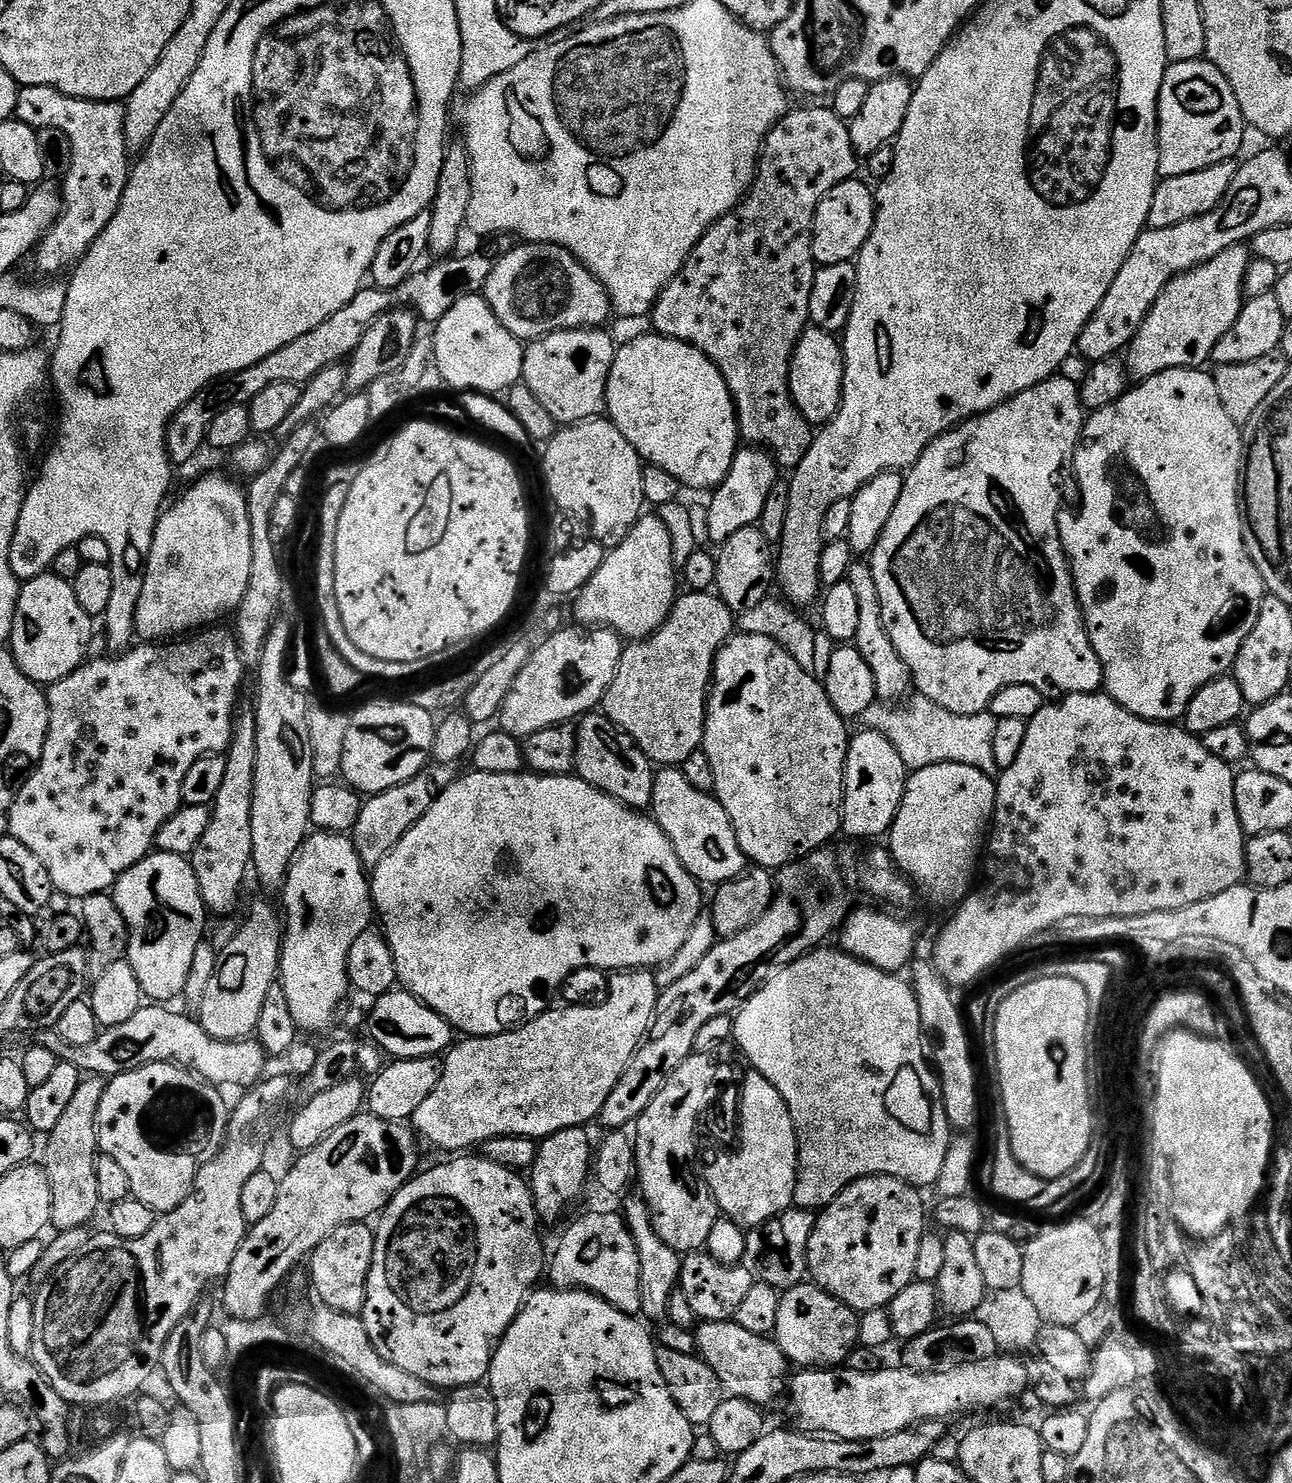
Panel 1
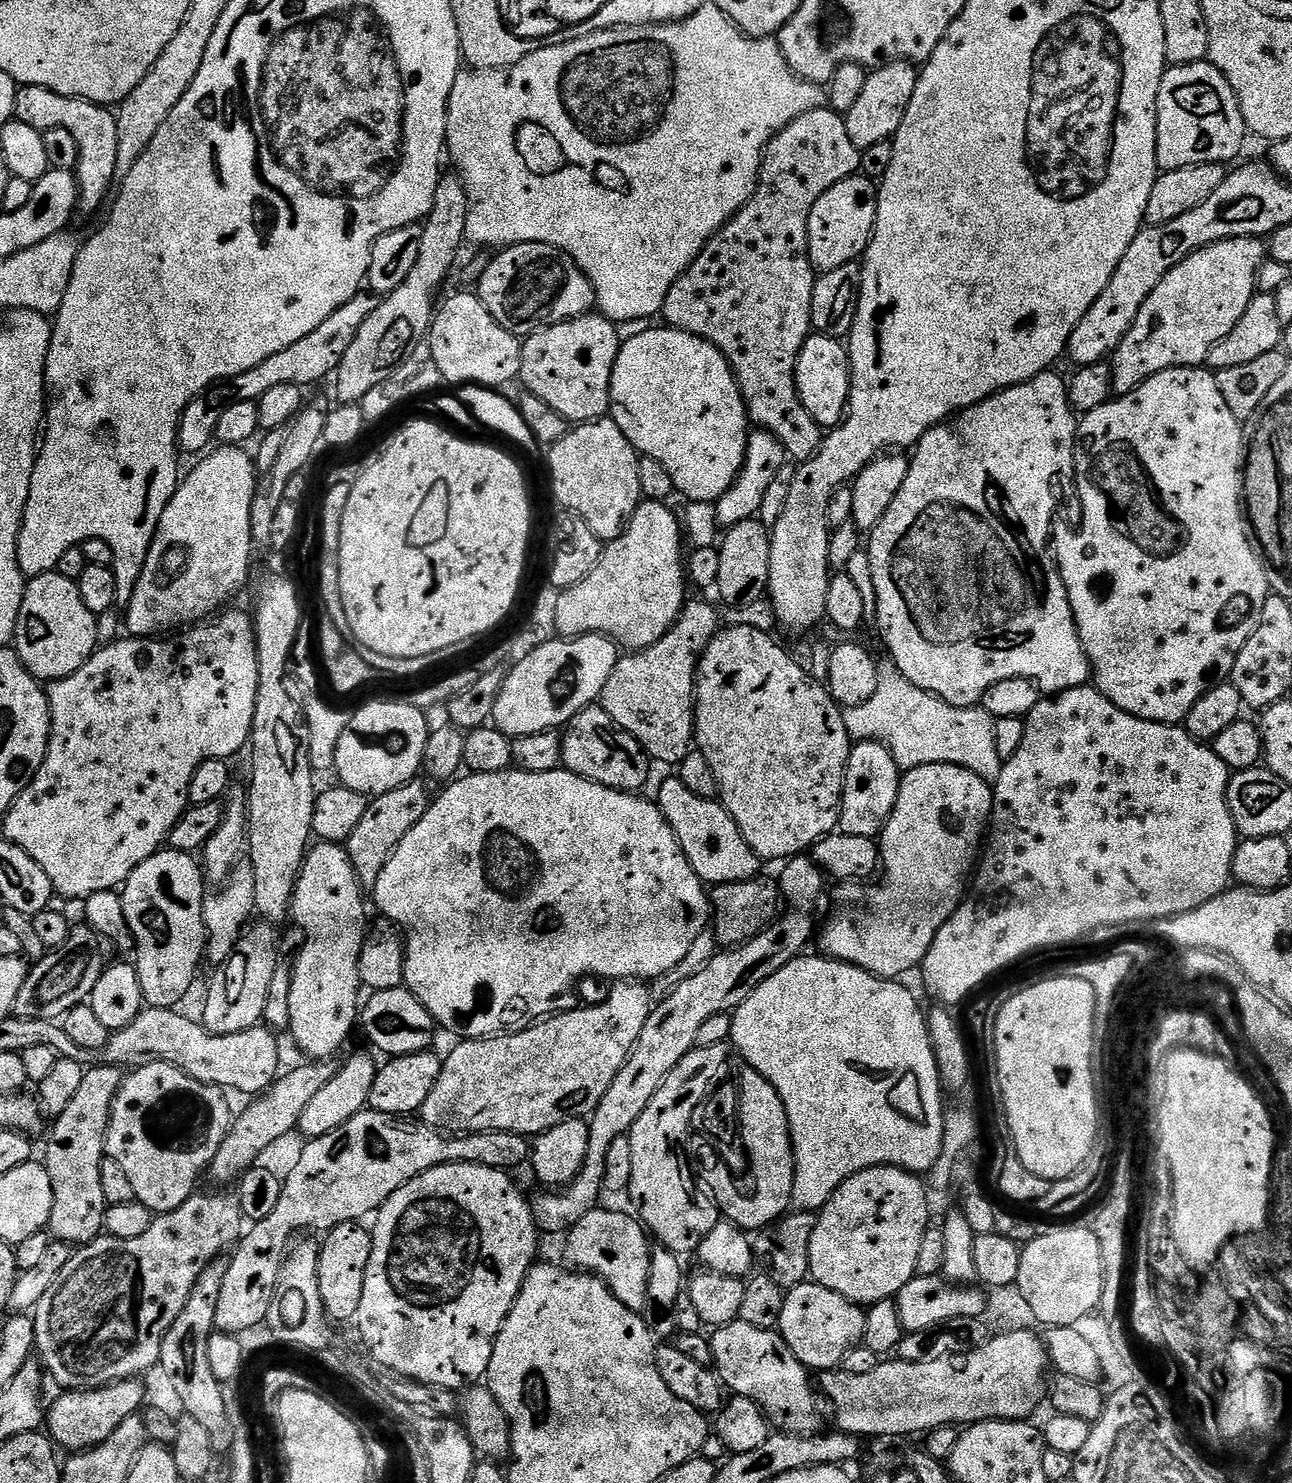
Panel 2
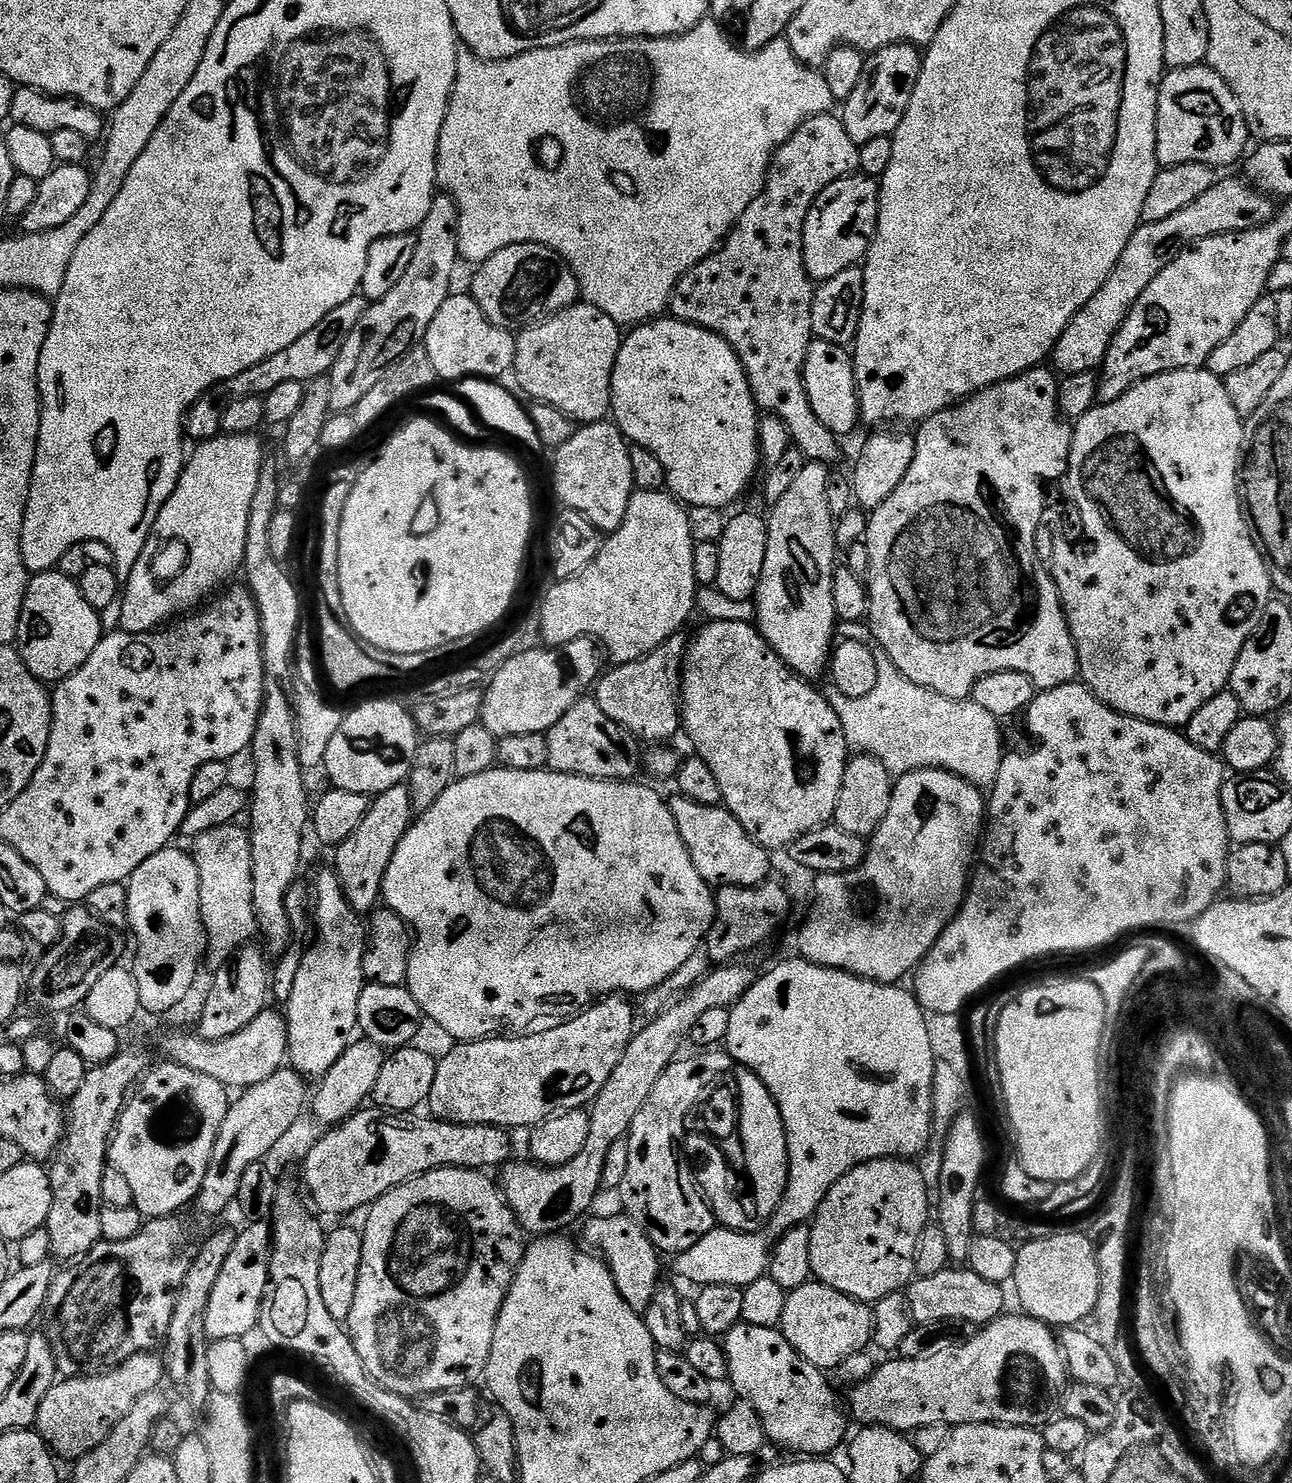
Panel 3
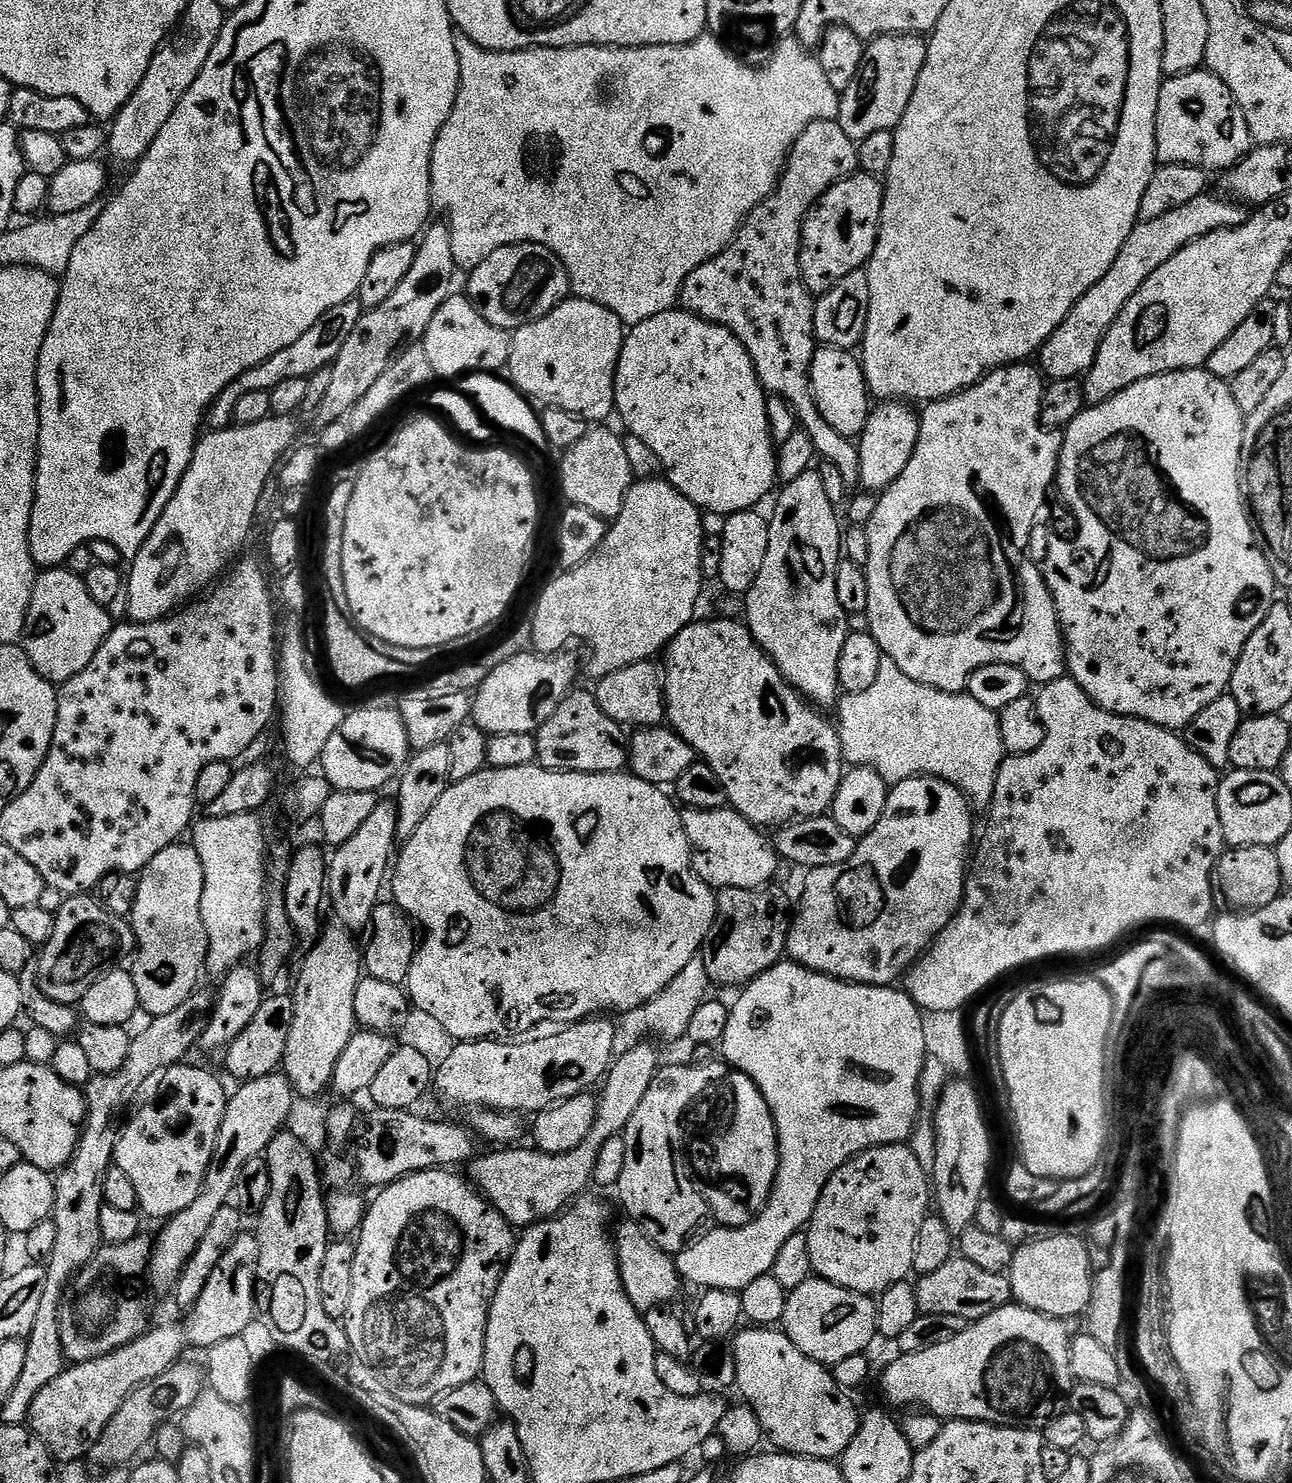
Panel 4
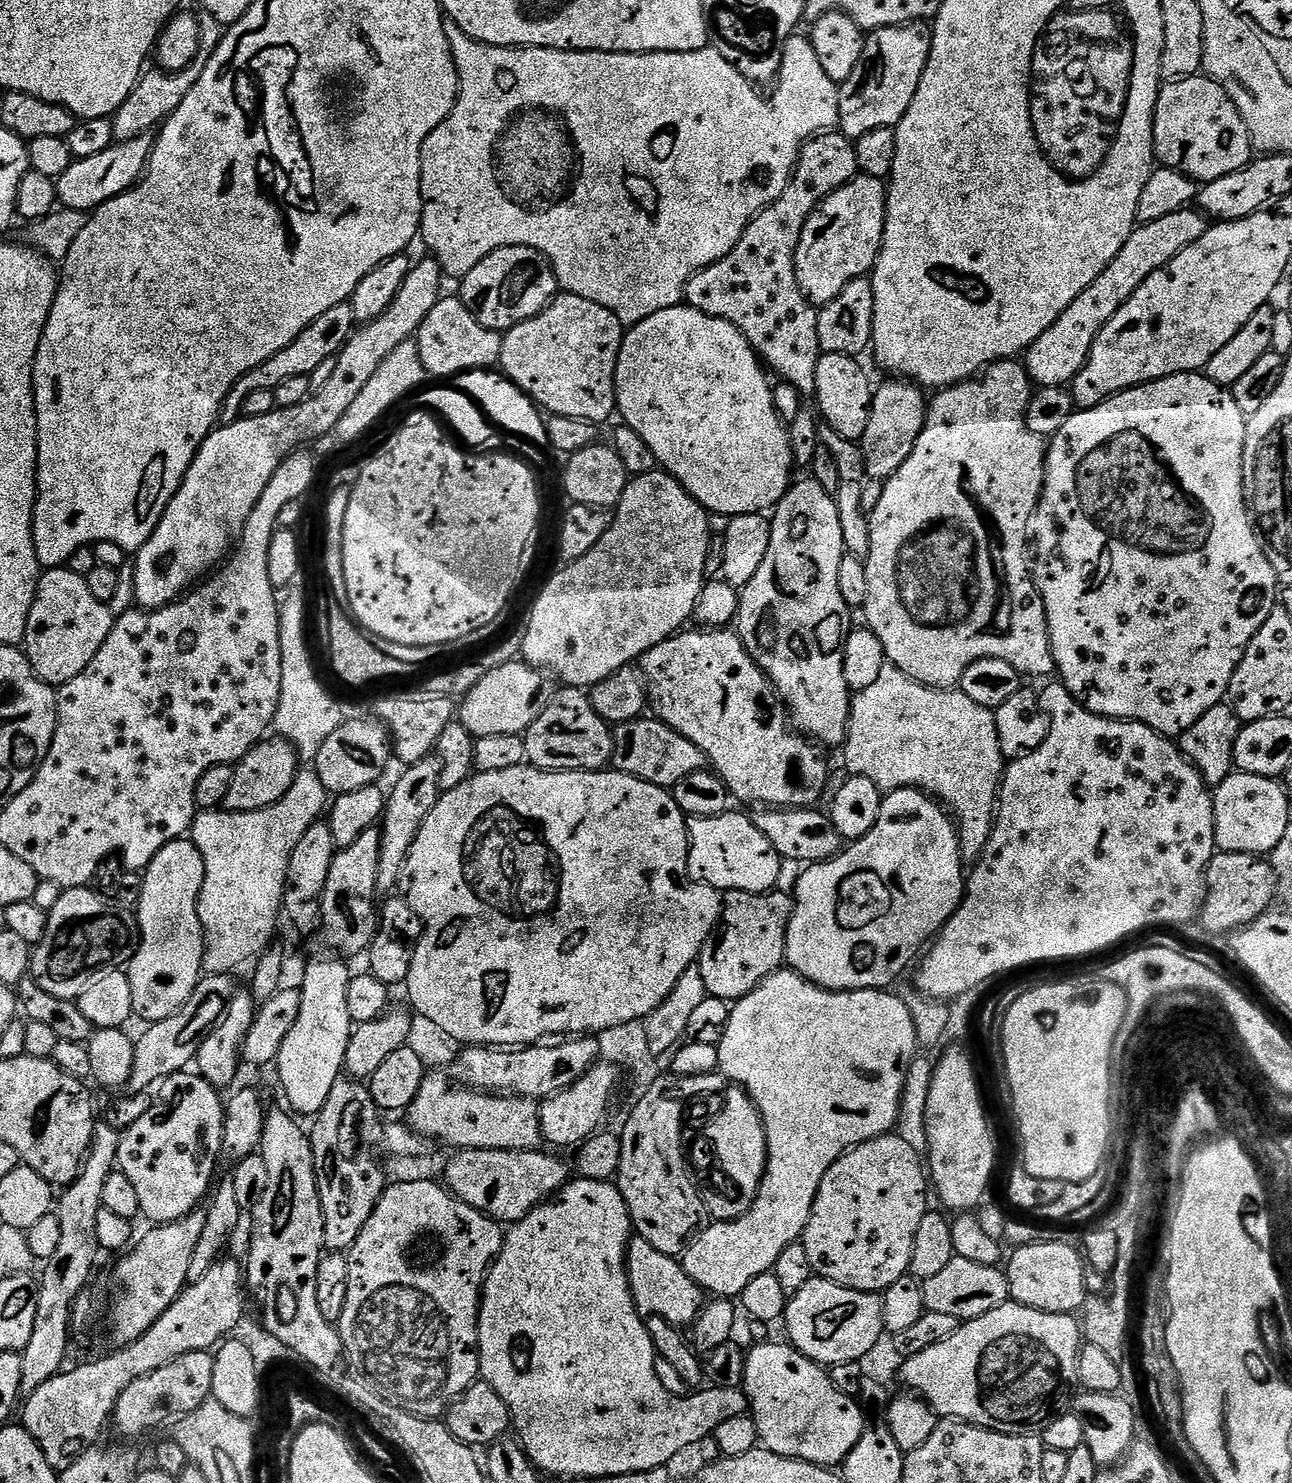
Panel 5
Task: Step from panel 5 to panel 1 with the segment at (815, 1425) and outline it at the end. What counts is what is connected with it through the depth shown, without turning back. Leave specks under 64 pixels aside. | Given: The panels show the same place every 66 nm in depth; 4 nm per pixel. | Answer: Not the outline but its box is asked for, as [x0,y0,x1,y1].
[695,1320,790,1406]

